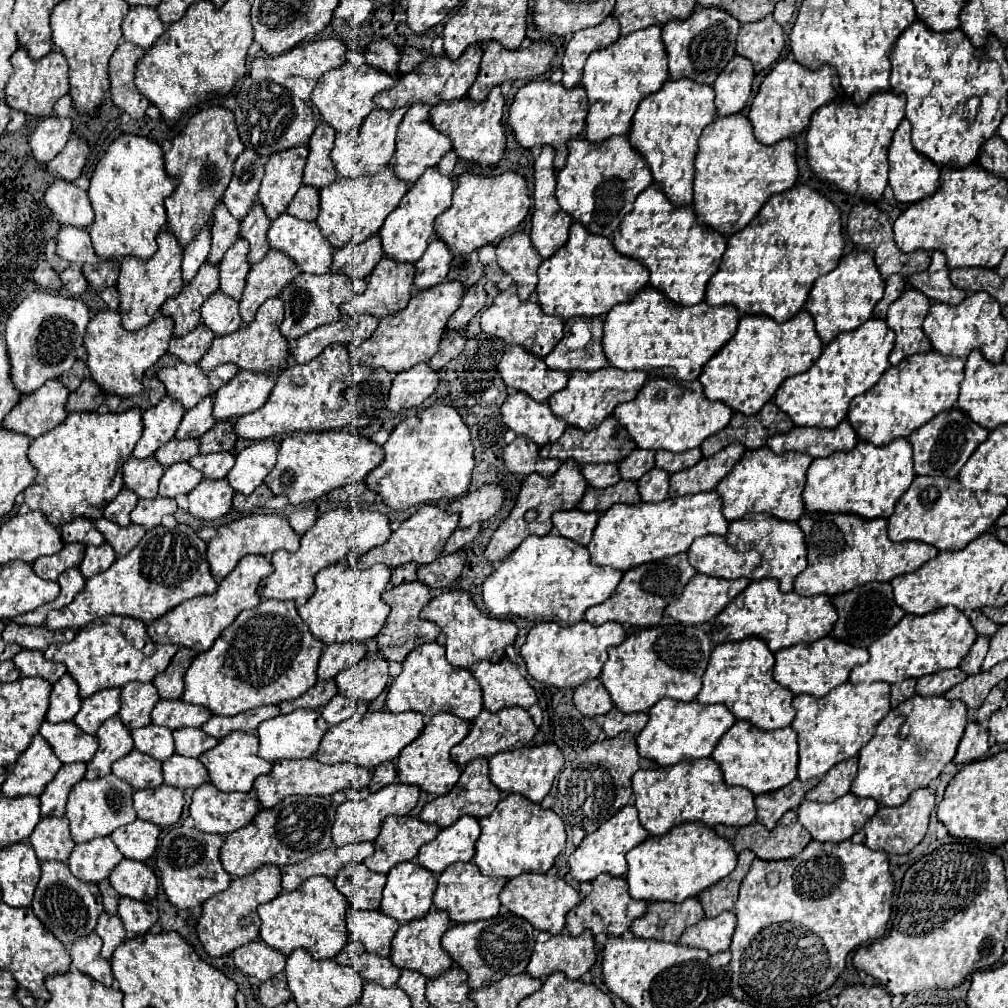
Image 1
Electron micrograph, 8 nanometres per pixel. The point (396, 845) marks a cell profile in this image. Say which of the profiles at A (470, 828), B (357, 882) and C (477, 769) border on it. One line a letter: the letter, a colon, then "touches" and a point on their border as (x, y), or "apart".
A: touches (426, 843)
B: touches (373, 871)
C: touches (429, 823)

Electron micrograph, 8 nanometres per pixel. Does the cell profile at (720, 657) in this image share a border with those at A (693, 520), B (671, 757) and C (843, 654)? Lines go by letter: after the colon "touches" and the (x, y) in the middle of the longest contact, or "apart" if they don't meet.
A: apart
B: touches (718, 703)
C: touches (777, 681)

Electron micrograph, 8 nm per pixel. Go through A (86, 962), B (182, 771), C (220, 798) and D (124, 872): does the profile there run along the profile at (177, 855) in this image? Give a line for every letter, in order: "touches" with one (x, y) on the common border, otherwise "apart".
A: apart
B: apart
C: touches (208, 832)
D: touches (157, 876)

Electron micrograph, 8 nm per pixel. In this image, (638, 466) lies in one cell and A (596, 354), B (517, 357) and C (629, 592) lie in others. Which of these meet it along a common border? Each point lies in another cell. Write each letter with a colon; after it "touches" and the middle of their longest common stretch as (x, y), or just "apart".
A: apart
B: apart
C: apart

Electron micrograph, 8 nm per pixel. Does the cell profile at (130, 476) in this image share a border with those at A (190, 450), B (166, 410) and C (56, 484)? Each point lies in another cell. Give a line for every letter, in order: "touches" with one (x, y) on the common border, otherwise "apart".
A: touches (158, 461)
B: touches (142, 457)
C: touches (122, 471)

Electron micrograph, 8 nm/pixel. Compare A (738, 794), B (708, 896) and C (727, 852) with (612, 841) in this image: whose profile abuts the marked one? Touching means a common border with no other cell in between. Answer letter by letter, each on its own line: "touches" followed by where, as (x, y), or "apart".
A: touches (639, 819)
B: apart
C: touches (629, 851)

